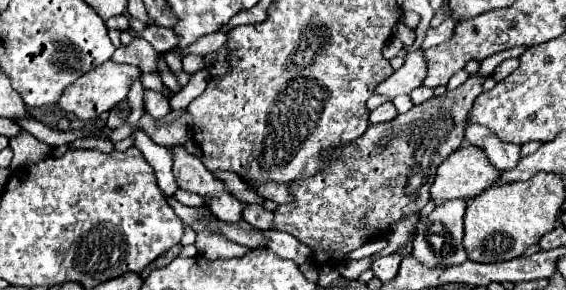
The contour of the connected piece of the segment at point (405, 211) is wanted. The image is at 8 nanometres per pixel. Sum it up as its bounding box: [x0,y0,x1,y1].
[273,76,483,268]

